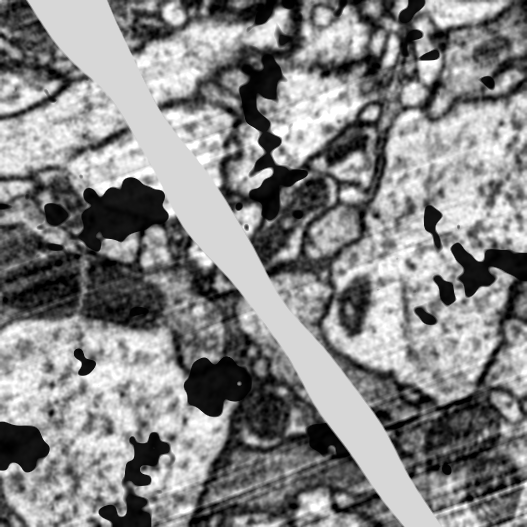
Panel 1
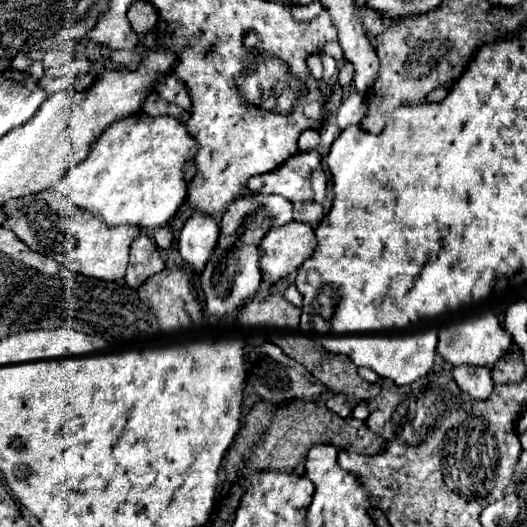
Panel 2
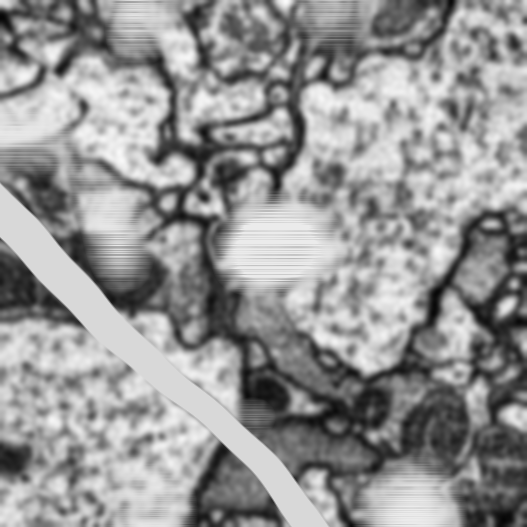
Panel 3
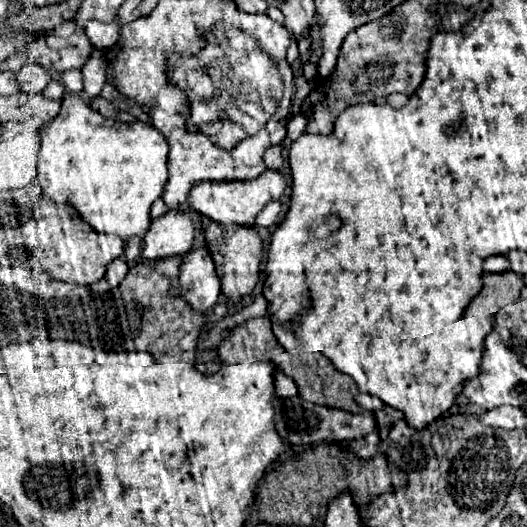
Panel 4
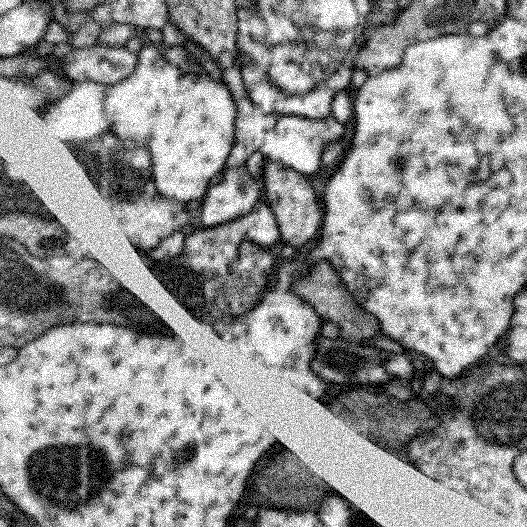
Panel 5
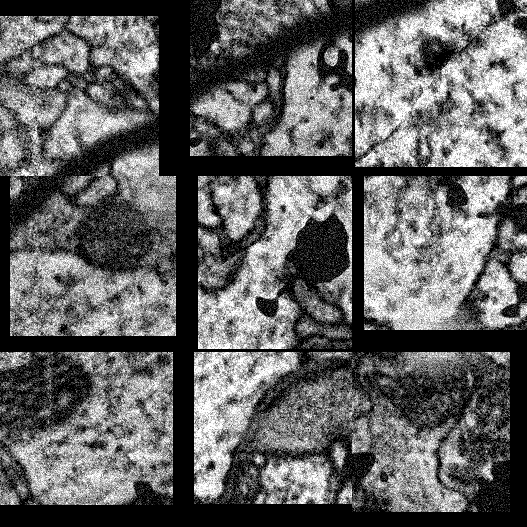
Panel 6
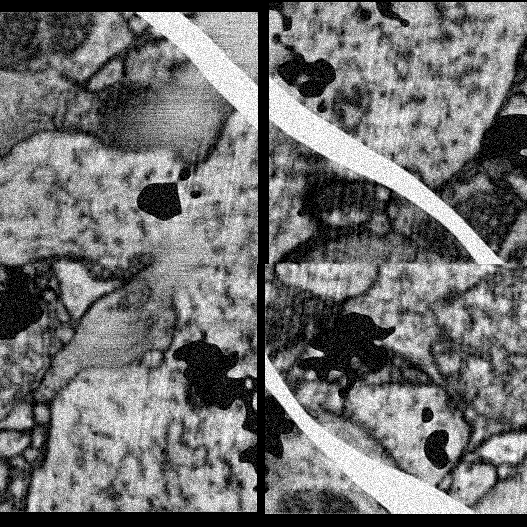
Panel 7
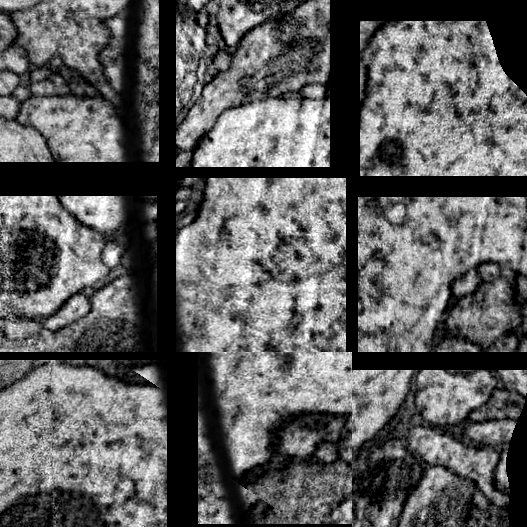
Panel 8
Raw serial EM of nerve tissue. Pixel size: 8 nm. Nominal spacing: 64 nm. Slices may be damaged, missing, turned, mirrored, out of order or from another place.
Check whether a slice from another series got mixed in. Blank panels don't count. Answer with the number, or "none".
none

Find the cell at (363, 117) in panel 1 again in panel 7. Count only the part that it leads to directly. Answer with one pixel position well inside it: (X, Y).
(38, 434)

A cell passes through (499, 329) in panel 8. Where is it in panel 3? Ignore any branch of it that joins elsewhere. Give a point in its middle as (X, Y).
(486, 266)

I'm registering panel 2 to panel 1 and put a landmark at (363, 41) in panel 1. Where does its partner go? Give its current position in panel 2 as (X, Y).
(292, 64)

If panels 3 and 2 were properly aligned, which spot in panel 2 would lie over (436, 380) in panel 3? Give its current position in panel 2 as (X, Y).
(465, 393)

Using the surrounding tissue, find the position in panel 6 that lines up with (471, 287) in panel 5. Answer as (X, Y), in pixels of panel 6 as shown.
(435, 250)

